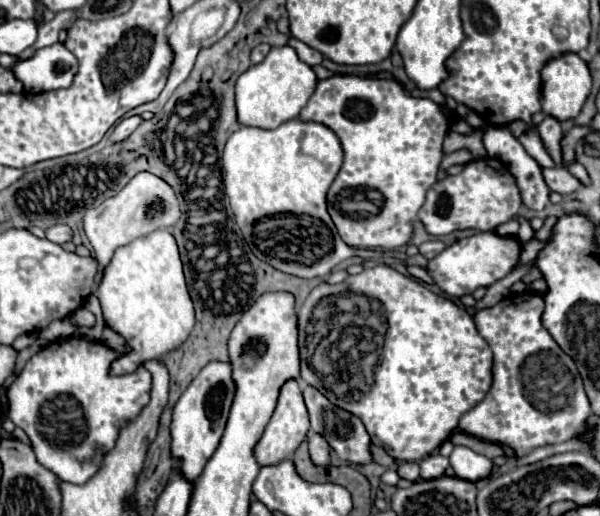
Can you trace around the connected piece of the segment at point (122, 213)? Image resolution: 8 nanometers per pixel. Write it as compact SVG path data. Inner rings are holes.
M138 172L116 196L106 198L100 206L86 210L84 214L84 232L94 248L94 256L98 262L98 274L96 274L96 286L102 280L102 272L106 264L110 262L114 250L118 246L130 244L138 236L146 236L158 228L168 228L174 226L180 218L180 204L176 198L176 192L168 182L164 182L160 176L152 172ZM156 204L160 208L156 208ZM148 208L152 208L150 218L148 218Z

